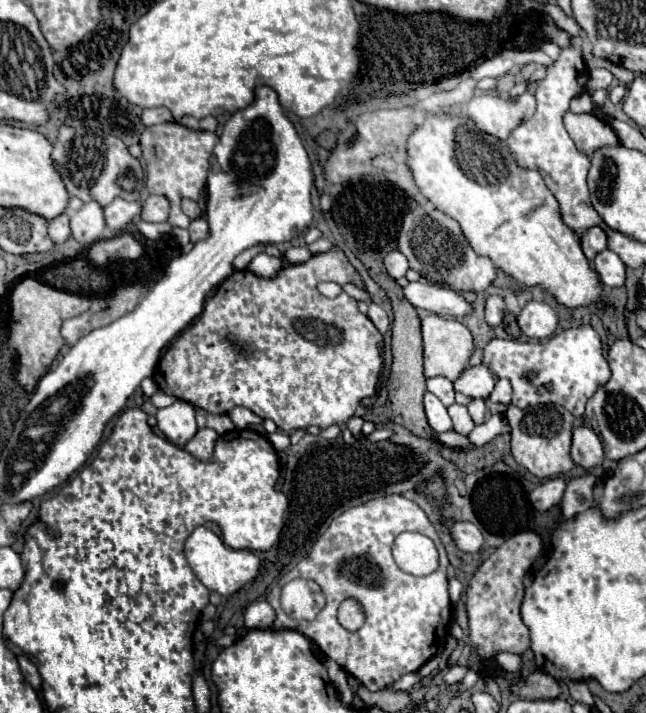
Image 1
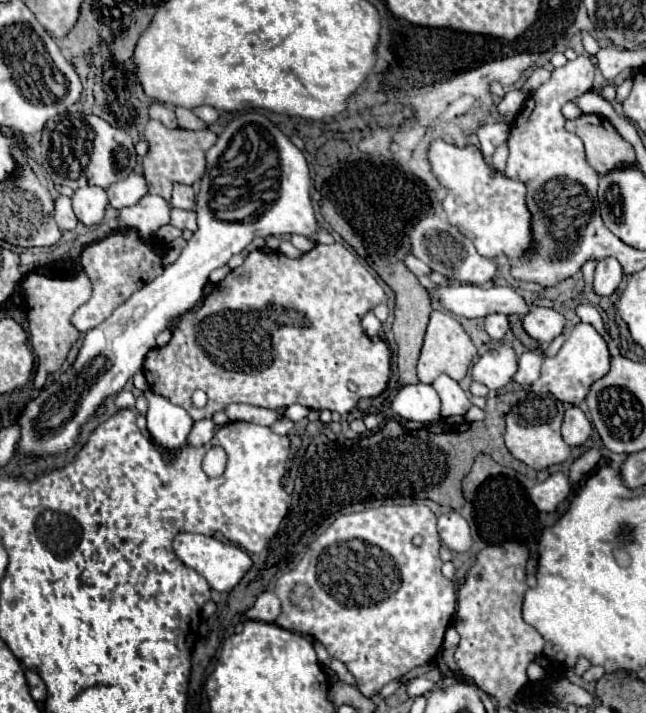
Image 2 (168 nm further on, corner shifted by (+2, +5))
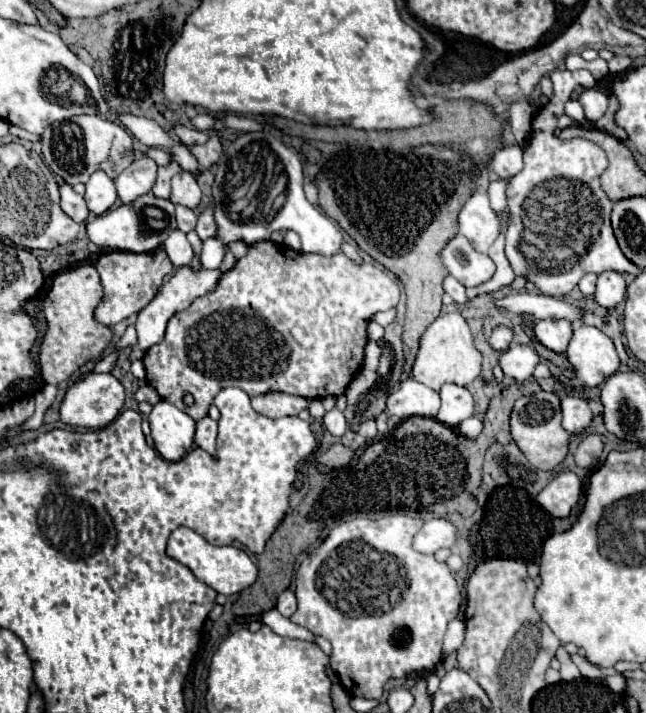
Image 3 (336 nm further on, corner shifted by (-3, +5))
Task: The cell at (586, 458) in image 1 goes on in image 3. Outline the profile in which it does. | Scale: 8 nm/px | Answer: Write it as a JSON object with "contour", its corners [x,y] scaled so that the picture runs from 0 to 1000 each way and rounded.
{"contour":[[[875,554],[868,560],[868,574],[872,574],[872,602],[884,610],[902,604],[918,590],[918,579],[912,574],[912,565],[899,557]]]}

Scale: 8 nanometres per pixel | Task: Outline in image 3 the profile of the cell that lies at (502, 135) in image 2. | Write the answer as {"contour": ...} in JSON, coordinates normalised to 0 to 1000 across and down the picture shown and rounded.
{"contour":[[[782,201],[766,212],[766,217],[760,223],[760,237],[779,251],[788,251],[791,245],[803,243],[807,234],[810,234],[810,209],[807,209],[807,203]]]}

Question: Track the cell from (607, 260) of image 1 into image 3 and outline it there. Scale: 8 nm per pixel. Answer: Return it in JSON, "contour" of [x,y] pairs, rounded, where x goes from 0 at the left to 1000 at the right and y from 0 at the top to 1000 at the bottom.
{"contour":[[[933,380],[924,391],[924,408],[921,408],[921,419],[930,431],[943,433],[952,431],[964,422],[967,417],[967,391],[961,383],[955,380]]]}

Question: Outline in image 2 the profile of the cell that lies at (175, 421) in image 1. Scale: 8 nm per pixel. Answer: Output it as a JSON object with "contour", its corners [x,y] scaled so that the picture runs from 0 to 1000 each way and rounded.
{"contour":[[[226,548],[223,554],[229,560],[226,590],[235,619],[257,635],[282,630],[300,593],[291,576],[235,548]]]}

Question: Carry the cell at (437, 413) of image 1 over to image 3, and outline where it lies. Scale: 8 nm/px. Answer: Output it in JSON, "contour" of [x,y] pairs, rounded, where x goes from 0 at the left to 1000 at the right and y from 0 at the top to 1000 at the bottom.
{"contour":[[[642,532],[624,534],[618,546],[608,548],[599,560],[599,576],[605,582],[615,582],[618,588],[630,588],[642,582],[673,585],[680,571],[683,571],[680,551]]]}

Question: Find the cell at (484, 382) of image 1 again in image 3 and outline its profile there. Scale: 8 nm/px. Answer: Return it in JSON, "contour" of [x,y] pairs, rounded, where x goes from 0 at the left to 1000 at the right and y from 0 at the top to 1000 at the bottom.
{"contour":[[[791,484],[785,492],[776,492],[772,498],[772,515],[779,518],[782,529],[791,529],[803,537],[822,529],[834,506],[837,501],[819,484]]]}

